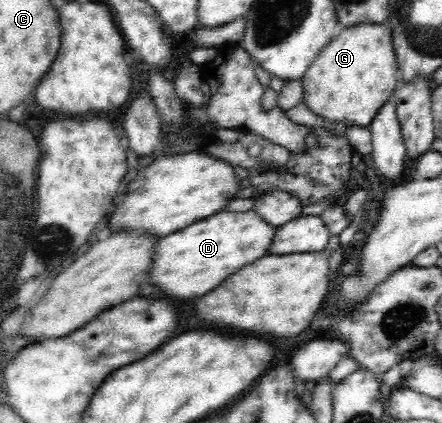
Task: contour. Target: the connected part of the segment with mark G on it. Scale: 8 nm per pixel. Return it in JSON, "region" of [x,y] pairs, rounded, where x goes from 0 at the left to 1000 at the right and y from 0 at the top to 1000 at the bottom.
{"region":[[[808,54],[776,64],[686,180],[686,243],[740,288],[837,303],[857,255],[882,241],[907,191],[903,161],[880,57]]]}

